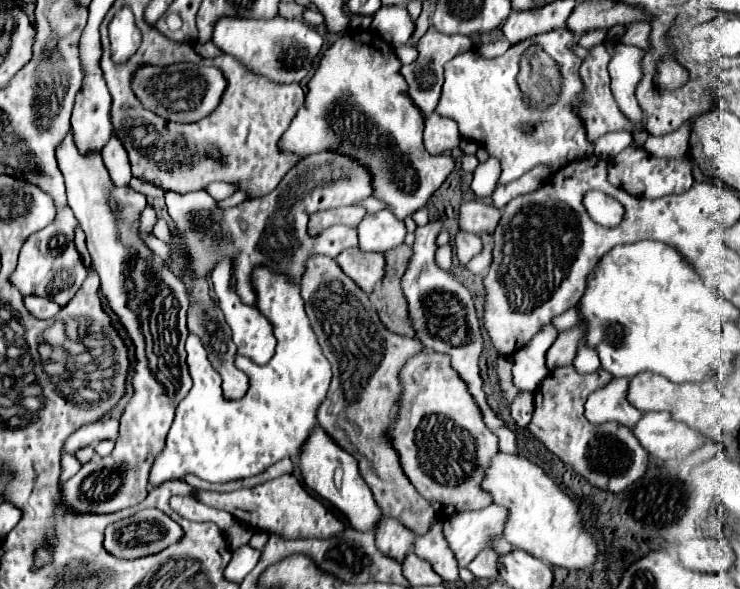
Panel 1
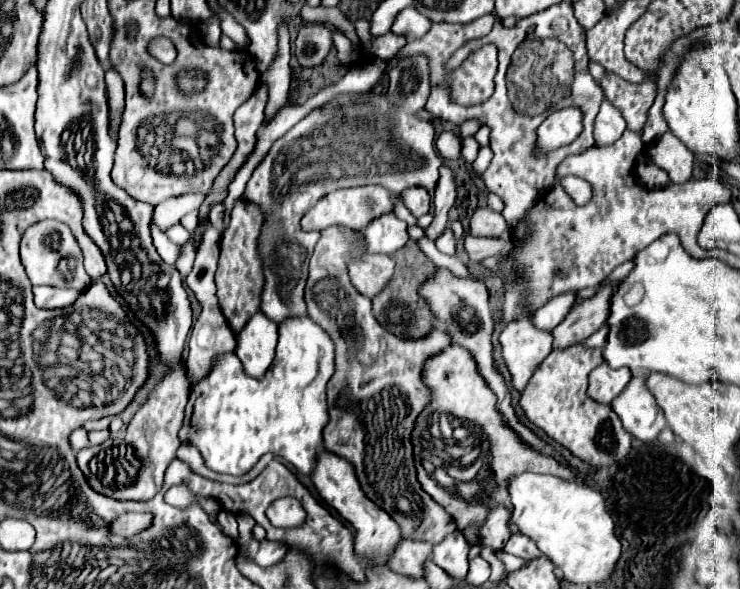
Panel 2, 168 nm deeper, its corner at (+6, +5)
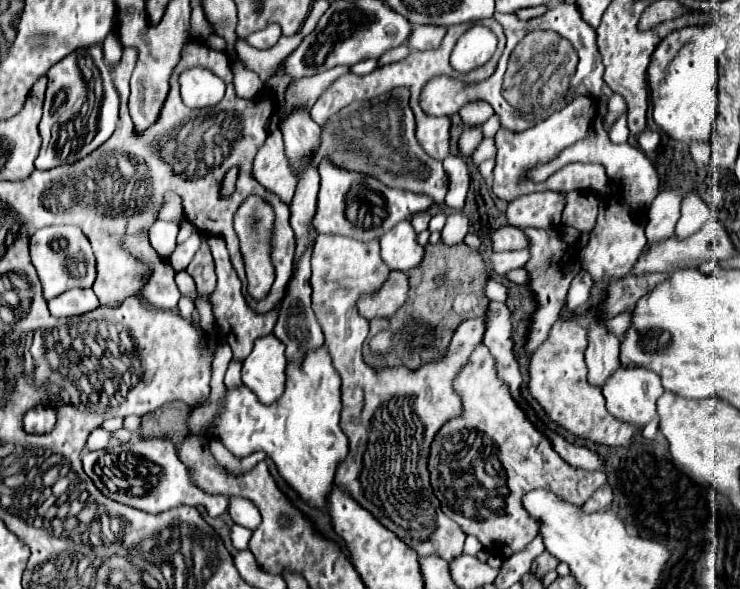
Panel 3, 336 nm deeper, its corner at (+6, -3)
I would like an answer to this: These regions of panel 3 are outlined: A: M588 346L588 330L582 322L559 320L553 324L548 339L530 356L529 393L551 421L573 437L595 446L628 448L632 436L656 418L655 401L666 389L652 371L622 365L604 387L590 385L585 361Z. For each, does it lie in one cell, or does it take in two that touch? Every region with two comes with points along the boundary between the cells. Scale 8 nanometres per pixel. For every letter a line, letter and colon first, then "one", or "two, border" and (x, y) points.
A: two, border (602, 388), (606, 409), (615, 418), (630, 424), (637, 431)

